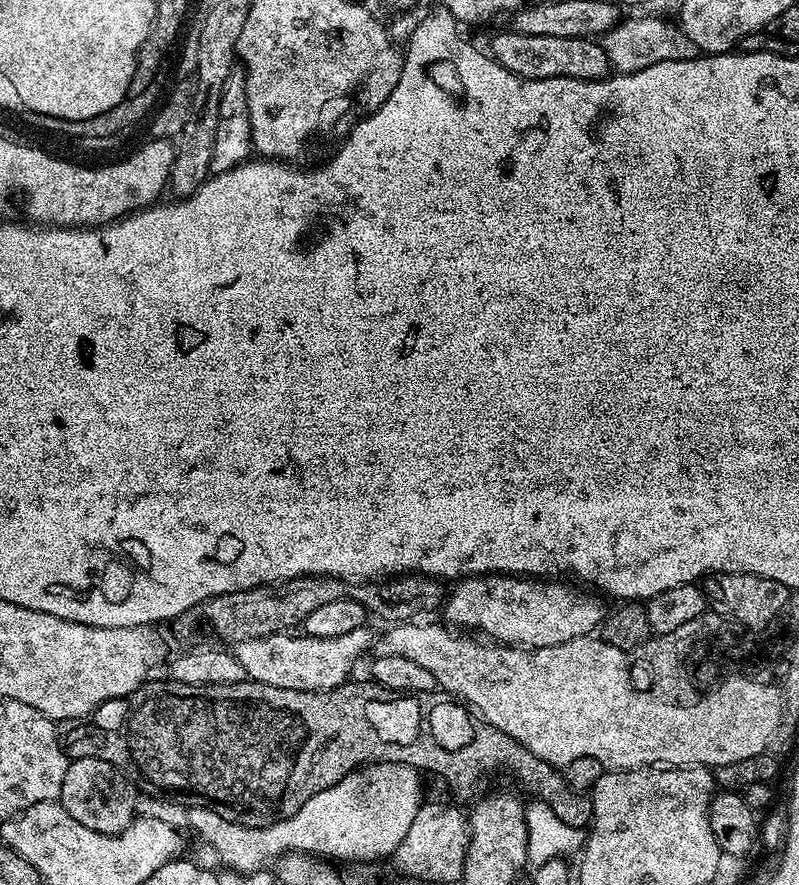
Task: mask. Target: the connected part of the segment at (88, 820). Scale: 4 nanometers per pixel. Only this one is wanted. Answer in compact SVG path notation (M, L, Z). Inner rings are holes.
M78 758L69 763L66 778L62 778L58 802L66 810L66 814L74 818L74 822L82 822L82 826L98 830L98 834L117 836L138 815L135 790L137 791L133 781L110 762L102 758Z

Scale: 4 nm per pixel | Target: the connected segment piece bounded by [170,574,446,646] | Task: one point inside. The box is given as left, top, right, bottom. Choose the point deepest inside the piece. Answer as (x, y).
(269, 609)

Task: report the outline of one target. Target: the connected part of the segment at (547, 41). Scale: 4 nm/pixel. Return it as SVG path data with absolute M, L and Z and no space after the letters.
M505 30L486 45L492 59L510 70L521 80L541 80L542 78L578 78L579 80L603 80L609 75L608 56L603 43L582 36L550 38L547 34L522 34Z

